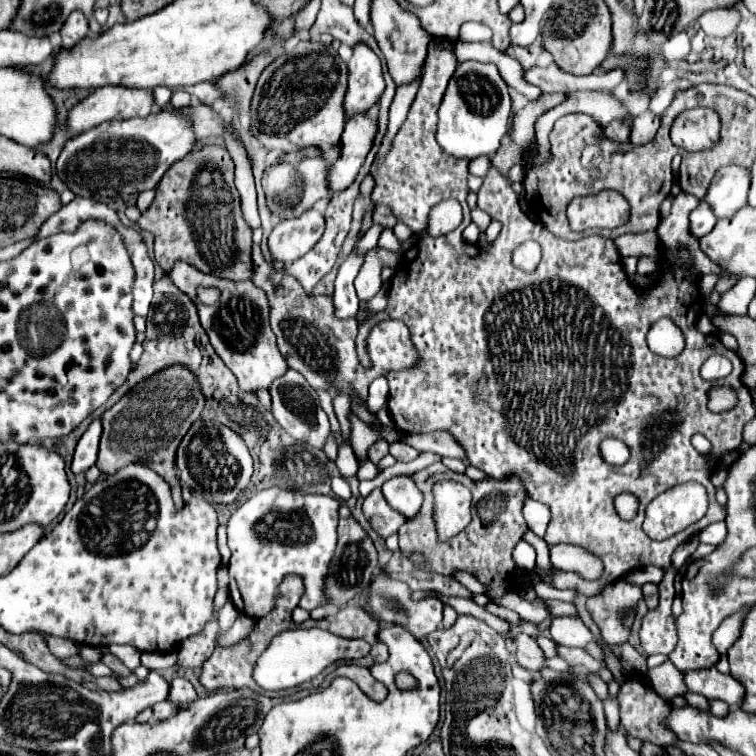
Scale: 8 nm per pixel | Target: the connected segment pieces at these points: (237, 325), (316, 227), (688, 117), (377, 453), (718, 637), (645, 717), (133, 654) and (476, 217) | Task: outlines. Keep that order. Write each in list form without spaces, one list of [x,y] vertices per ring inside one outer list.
[[[177,260],[173,264],[173,268],[167,272],[167,276],[173,282],[173,286],[177,286],[181,292],[185,292],[193,302],[197,302],[195,286],[203,284],[203,286],[219,286],[221,288],[223,294],[221,294],[219,304],[213,304],[213,306],[197,304],[197,312],[199,312],[201,326],[205,328],[205,332],[211,340],[211,346],[215,348],[217,356],[225,362],[225,366],[237,376],[239,386],[243,390],[253,392],[257,388],[269,388],[269,384],[275,378],[285,374],[287,362],[281,356],[281,352],[277,350],[275,334],[269,326],[267,296],[261,288],[257,288],[251,280],[235,282],[235,280],[225,280],[225,278],[217,278],[211,274],[203,274],[181,260]]]
[[[307,210],[299,218],[281,220],[269,234],[269,252],[273,260],[287,264],[293,260],[299,260],[303,254],[307,254],[317,240],[321,238],[325,228],[323,214],[317,210]]]
[[[695,108],[685,110],[677,116],[671,128],[671,140],[675,146],[685,150],[705,150],[713,148],[721,138],[721,122],[719,116],[709,108]]]
[[[381,440],[381,442],[377,442],[371,450],[369,450],[369,460],[373,462],[373,464],[379,464],[379,460],[385,457],[389,451],[389,444],[385,440]]]
[[[741,608],[741,612],[735,612],[733,616],[727,616],[719,628],[713,634],[713,644],[719,650],[719,654],[727,654],[727,648],[737,640],[737,636],[741,636],[741,624],[745,618],[745,612],[749,608]]]
[[[627,678],[619,692],[621,724],[639,740],[649,740],[657,746],[675,744],[677,736],[661,722],[669,712],[667,700],[663,700],[647,682],[639,678]]]
[[[111,644],[111,646],[105,646],[105,648],[101,648],[103,652],[107,650],[107,652],[111,652],[111,654],[117,654],[121,660],[123,660],[123,664],[133,672],[139,664],[141,664],[141,652],[137,652],[137,648],[131,648],[131,646],[117,646],[117,644]]]
[[[473,208],[473,210],[471,210],[471,220],[479,226],[479,230],[481,230],[481,240],[485,242],[485,230],[487,230],[487,226],[489,226],[489,222],[491,222],[489,214],[485,214],[481,208]]]

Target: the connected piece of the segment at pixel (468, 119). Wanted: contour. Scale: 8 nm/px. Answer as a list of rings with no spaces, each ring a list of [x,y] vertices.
[[[475,60],[463,62],[449,80],[439,108],[437,142],[447,154],[455,158],[473,160],[477,156],[493,156],[501,144],[503,134],[507,132],[509,116],[511,98],[499,70],[493,64],[481,64]]]

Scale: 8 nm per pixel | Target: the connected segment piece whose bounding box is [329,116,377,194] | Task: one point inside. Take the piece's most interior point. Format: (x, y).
(357, 138)

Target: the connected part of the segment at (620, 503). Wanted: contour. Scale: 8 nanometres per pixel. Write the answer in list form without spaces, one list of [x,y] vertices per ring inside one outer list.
[[[629,493],[619,494],[614,500],[615,509],[623,520],[632,520],[638,512],[639,501]]]

